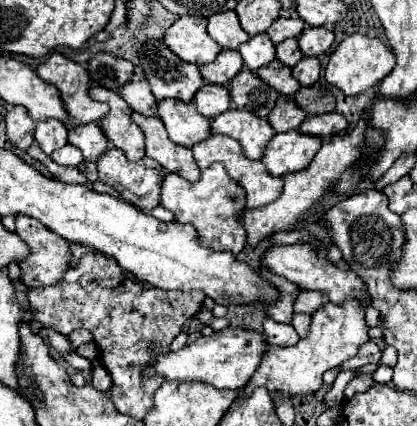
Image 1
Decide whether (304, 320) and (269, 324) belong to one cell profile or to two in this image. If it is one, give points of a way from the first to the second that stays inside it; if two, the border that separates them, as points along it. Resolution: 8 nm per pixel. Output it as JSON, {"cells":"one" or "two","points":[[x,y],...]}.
{"cells":"two","points":[[291,323],[292,327],[294,327],[296,333],[298,333],[298,335],[301,338]]}

